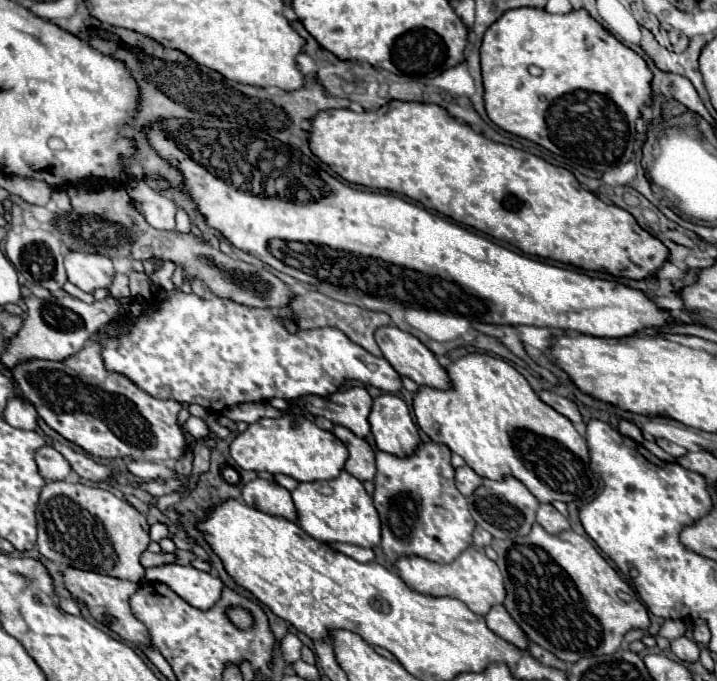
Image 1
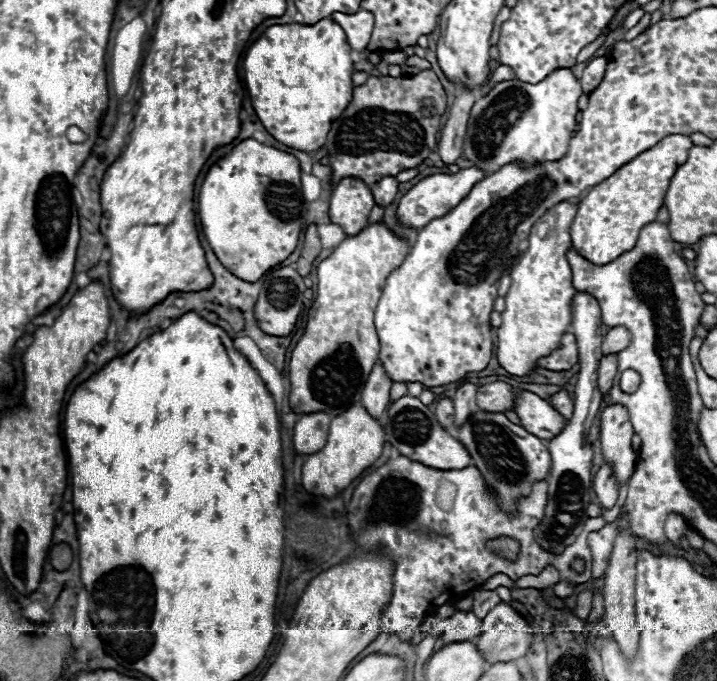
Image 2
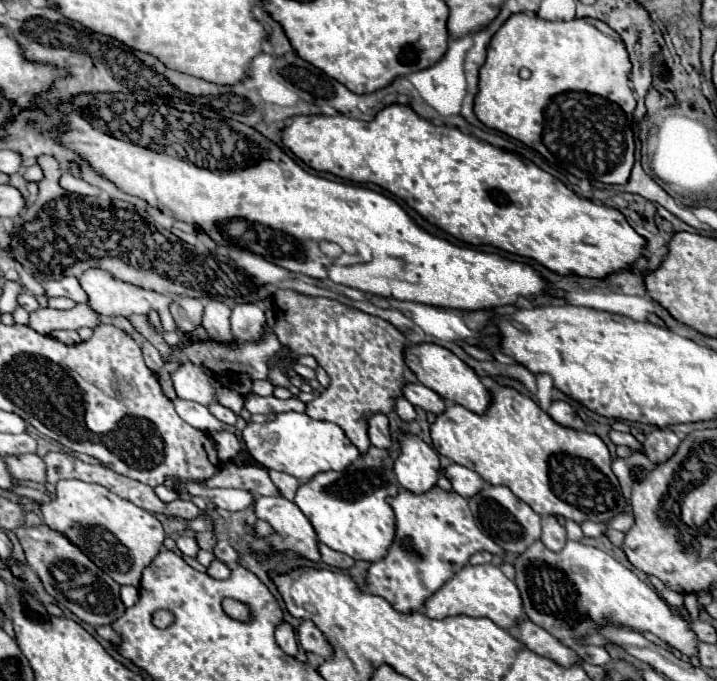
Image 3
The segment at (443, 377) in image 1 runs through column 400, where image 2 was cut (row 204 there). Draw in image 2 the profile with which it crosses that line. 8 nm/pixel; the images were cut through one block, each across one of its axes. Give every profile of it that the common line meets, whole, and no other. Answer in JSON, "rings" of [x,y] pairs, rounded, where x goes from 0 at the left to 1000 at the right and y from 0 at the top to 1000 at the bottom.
{"rings":[[[477,261],[460,288],[460,323],[474,329],[483,347],[499,344],[513,332],[522,300],[519,279],[508,264]]]}

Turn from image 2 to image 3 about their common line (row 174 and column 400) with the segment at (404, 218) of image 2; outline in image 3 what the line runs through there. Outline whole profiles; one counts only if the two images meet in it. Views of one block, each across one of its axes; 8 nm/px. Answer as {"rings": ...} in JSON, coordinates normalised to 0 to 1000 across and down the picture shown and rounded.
{"rings":[[[561,634],[555,640],[558,670],[550,675],[550,693],[561,717],[572,717],[572,722],[594,722],[611,708],[614,675],[603,655],[597,655],[589,643]]]}

